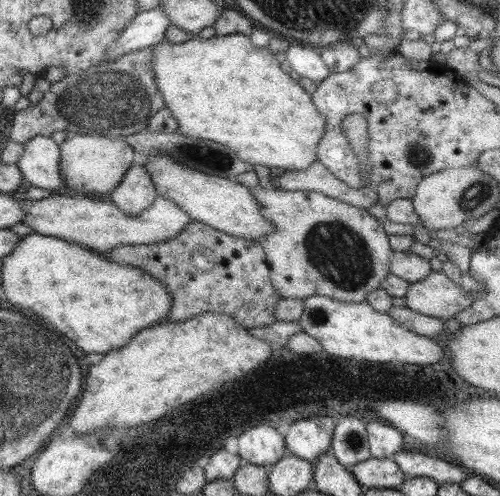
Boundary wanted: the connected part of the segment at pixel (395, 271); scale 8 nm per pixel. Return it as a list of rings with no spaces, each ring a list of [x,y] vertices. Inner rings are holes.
[[[391,250],[391,256],[389,256],[389,273],[402,278],[402,280],[410,284],[415,283],[423,280],[431,271],[429,261],[417,256],[415,252],[411,250],[407,252]]]

